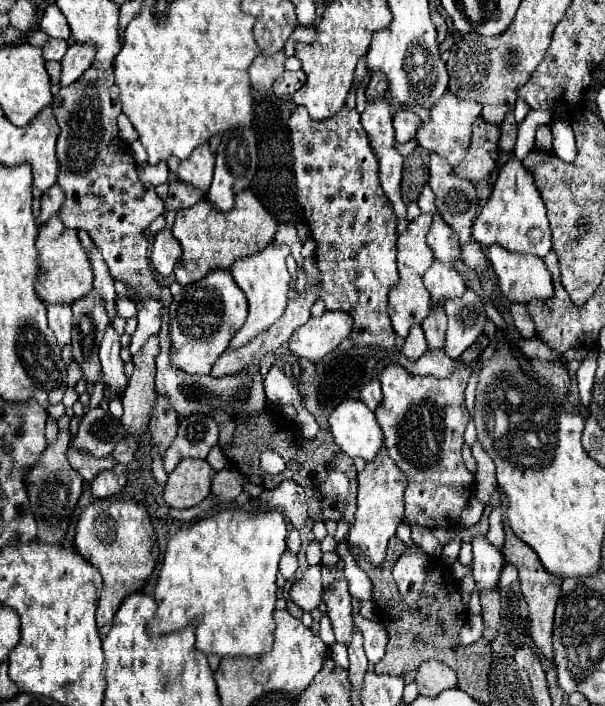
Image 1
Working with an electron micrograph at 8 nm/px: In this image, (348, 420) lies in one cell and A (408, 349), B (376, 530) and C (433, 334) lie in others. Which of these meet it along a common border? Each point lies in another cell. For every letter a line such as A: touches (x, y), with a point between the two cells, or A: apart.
A: apart
B: touches (376, 455)
C: apart

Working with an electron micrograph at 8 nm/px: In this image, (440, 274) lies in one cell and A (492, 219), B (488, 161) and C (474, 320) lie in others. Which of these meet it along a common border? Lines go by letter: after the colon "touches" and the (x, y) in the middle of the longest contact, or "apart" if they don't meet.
A: apart
B: apart
C: touches (456, 297)

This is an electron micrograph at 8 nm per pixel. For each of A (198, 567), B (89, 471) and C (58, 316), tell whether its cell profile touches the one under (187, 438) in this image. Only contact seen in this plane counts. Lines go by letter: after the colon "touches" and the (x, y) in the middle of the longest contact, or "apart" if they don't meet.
A: apart
B: apart
C: apart

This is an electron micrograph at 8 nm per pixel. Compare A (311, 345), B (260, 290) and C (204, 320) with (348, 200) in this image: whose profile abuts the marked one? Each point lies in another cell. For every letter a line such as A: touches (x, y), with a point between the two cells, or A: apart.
A: touches (350, 316)
B: apart
C: apart

